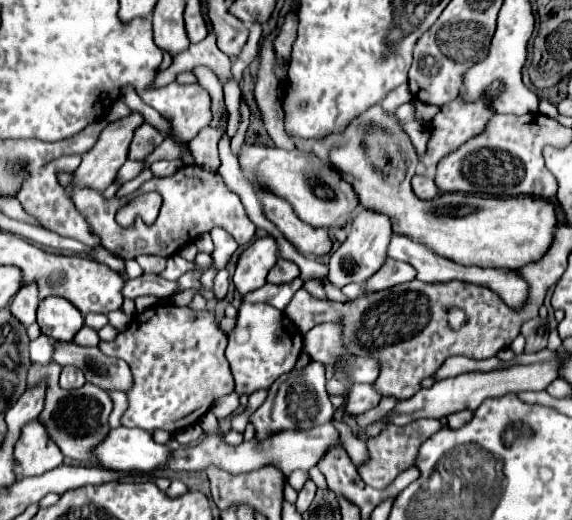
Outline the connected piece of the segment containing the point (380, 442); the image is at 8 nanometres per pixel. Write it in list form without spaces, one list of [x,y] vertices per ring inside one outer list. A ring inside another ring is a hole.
[[[419,419],[419,421],[413,421],[411,425],[405,425],[405,427],[393,427],[389,425],[379,437],[375,439],[369,439],[367,441],[367,447],[369,447],[369,461],[359,467],[359,473],[363,477],[363,481],[371,487],[377,487],[377,489],[385,489],[389,487],[397,475],[401,475],[405,469],[413,467],[415,465],[415,459],[417,459],[417,453],[419,453],[419,447],[423,445],[423,441],[427,441],[437,429],[441,427],[441,423],[437,419]]]

